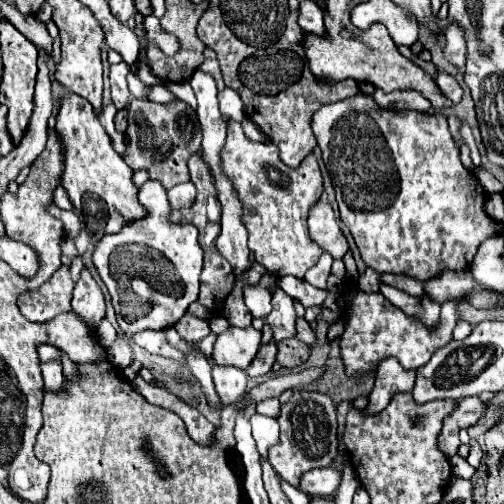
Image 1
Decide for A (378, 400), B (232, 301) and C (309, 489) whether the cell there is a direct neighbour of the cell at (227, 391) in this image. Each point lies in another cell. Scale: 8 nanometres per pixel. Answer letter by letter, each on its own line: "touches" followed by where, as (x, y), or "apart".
A: apart
B: apart
C: apart

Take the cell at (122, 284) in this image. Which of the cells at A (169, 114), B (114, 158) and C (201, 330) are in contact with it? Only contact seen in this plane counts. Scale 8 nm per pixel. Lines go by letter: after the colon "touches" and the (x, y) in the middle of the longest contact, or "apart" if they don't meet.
A: touches (159, 183)
B: touches (131, 220)
C: touches (178, 319)

